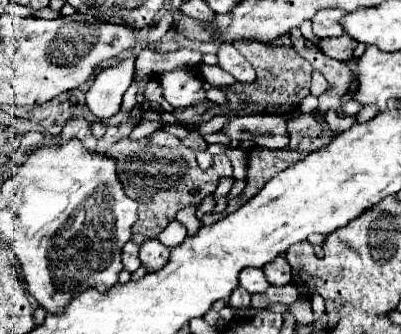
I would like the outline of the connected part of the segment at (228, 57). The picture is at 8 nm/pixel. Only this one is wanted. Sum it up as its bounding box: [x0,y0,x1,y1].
[218,44,256,84]

